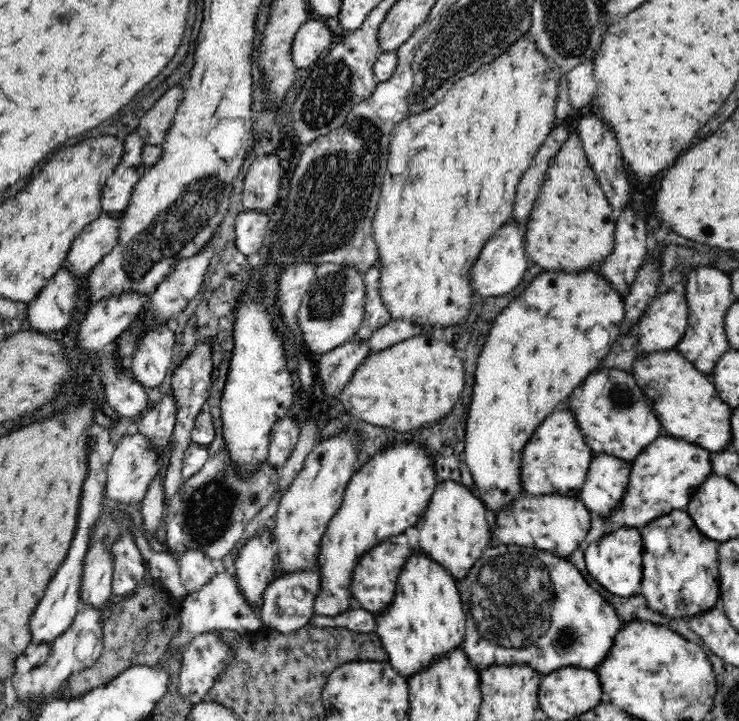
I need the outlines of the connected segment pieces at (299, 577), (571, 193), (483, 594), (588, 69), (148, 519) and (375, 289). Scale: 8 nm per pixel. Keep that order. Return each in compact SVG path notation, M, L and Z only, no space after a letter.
M294 572L294 574L276 575L266 587L262 596L262 606L258 608L258 618L263 624L282 634L290 634L306 626L312 618L313 604L321 589L320 576L314 572Z
M572 134L550 161L546 180L530 212L526 252L529 258L546 270L594 270L614 250L616 218L608 218L610 214L610 204L600 188L600 182L596 180L582 141L578 134Z
M520 545L489 546L474 563L474 566L470 569L470 574L462 579L462 581L457 582L461 603L465 607L466 613L465 639L462 647L469 658L470 664L478 671L484 670L488 666L514 666L514 664L528 665L530 668L537 670L542 676L566 667L592 670L592 668L598 666L599 662L603 661L602 658L606 658L606 654L610 652L610 648L614 644L614 638L616 638L618 630L623 626L624 620L618 616L616 609L598 592L596 585L591 582L586 573L574 566L569 560L566 560L566 557L559 557L550 551Z
M586 59L566 74L568 98L572 103L573 113L590 108L590 100L596 90L593 61Z
M160 473L148 485L145 497L141 500L142 524L141 528L152 538L152 534L160 528L164 515L164 491Z
M376 262L363 273L363 283L365 284L366 306L364 306L364 318L358 334L352 338L356 342L368 340L375 331L391 322L390 313L386 309L386 304L382 301L379 292L379 280L381 264Z

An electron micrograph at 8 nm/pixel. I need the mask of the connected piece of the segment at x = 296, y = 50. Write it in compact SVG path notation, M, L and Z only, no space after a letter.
M308 19L305 26L297 30L296 40L292 44L292 60L296 68L306 68L314 64L318 60L318 56L328 50L328 46L332 44L333 32L328 27L325 20Z

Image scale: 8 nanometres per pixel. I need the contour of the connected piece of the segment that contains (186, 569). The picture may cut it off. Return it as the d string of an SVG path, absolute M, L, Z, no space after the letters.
M186 550L177 557L179 574L189 593L200 590L219 570L201 550Z

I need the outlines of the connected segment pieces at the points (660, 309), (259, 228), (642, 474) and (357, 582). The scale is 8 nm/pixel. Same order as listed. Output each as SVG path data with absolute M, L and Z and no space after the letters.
M672 289L658 295L650 304L644 315L638 319L639 347L645 353L673 350L682 340L688 327L688 306L684 295Z
M246 209L235 218L235 242L242 254L262 253L269 218L264 212Z
M661 436L646 446L630 462L630 478L628 478L624 498L618 502L618 506L608 516L600 516L597 520L604 523L606 534L622 527L643 527L655 518L670 514L672 510L686 510L696 488L710 474L712 474L710 452L686 440Z
M402 533L386 538L382 544L374 546L366 554L362 554L362 558L358 558L358 564L354 566L354 572L352 572L352 578L350 578L350 591L352 591L352 596L356 602L371 613L376 614L386 610L386 606L394 598L402 566L406 564L406 560L410 558L412 552L414 552L414 549L408 542L408 536Z

